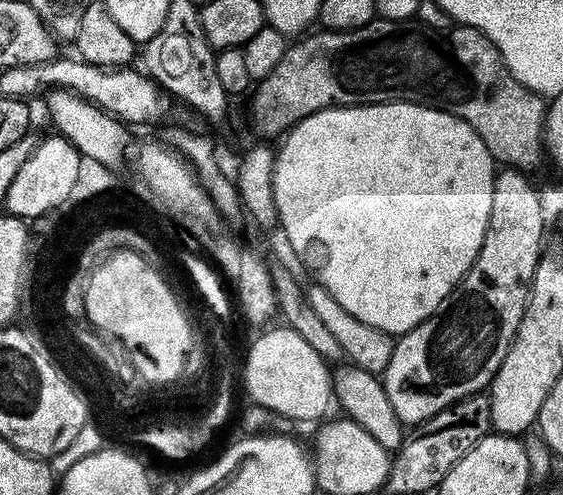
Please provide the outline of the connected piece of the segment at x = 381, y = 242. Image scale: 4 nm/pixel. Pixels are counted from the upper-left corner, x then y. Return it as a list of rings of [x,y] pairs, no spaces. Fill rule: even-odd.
[[[382,102],[372,105],[338,106],[320,110],[316,114],[312,114],[292,126],[283,135],[283,140],[284,143],[278,146],[276,150],[276,167],[274,168],[274,202],[278,208],[278,226],[281,231],[284,229],[285,236],[283,237],[286,239],[286,243],[301,258],[307,273],[311,277],[316,277],[313,279],[323,286],[326,292],[330,292],[330,296],[334,296],[334,300],[338,300],[338,304],[342,304],[342,308],[346,312],[350,312],[350,316],[362,320],[362,324],[370,324],[374,328],[384,330],[387,334],[393,336],[399,336],[406,333],[407,330],[413,330],[418,324],[422,324],[427,320],[436,310],[439,310],[444,305],[446,299],[451,296],[452,291],[456,289],[456,285],[467,276],[468,269],[474,264],[474,260],[482,248],[482,240],[486,236],[486,228],[492,215],[490,212],[490,200],[492,199],[492,183],[494,181],[494,163],[490,152],[486,148],[486,144],[482,144],[482,140],[477,134],[461,118],[456,118],[453,114],[447,114],[444,110],[438,110],[435,105],[418,102]]]

